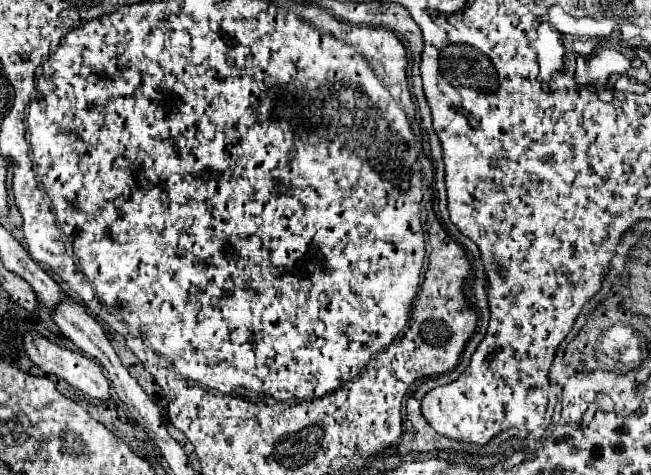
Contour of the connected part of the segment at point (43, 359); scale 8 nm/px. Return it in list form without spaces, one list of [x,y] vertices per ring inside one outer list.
[[[35,330],[25,332],[25,340],[23,340],[23,342],[25,342],[25,350],[29,352],[29,358],[31,358],[45,374],[55,374],[55,376],[67,380],[73,388],[79,388],[81,392],[89,394],[91,398],[99,398],[99,400],[109,400],[109,398],[111,398],[111,392],[109,392],[111,386],[109,386],[107,378],[103,376],[101,366],[99,366],[95,360],[83,356],[81,352],[73,352],[73,350],[69,350],[69,348],[63,348],[61,344],[55,344],[55,342],[47,340],[45,336],[41,336],[41,334],[35,332]]]

